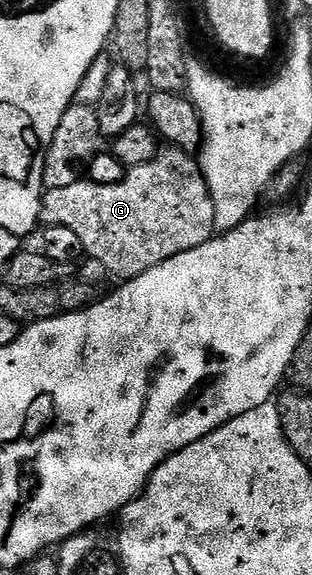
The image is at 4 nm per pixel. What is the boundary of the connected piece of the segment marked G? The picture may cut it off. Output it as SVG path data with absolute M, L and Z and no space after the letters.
M153 156L141 166L133 166L120 182L99 186L91 180L77 180L66 188L45 189L44 199L38 202L38 218L43 225L68 228L80 241L80 249L89 254L104 270L109 270L121 283L158 268L166 260L190 248L198 248L213 237L213 204L201 179L188 175L188 170L176 158Z

